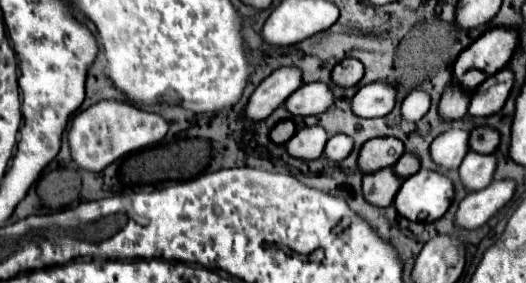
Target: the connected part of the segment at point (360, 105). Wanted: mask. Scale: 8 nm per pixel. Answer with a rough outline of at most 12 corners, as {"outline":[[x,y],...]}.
{"outline":[[384,82],[362,86],[352,98],[360,118],[392,112],[396,88]]}

